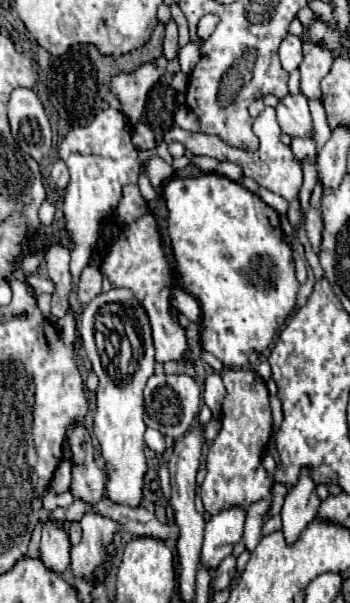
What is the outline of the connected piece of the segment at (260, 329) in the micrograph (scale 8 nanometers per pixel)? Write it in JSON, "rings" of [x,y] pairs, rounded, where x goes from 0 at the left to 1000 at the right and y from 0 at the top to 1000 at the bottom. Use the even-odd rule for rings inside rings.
{"rings":[[[600,285],[549,295],[491,295],[469,308],[480,345],[480,388],[503,425],[509,451],[531,484],[577,504],[577,577],[634,597],[646,607],[697,610],[720,584],[749,587],[783,564],[794,544],[817,534],[846,504],[851,464],[840,454],[834,411],[806,398],[806,378],[789,348],[709,318],[686,302]]]}

